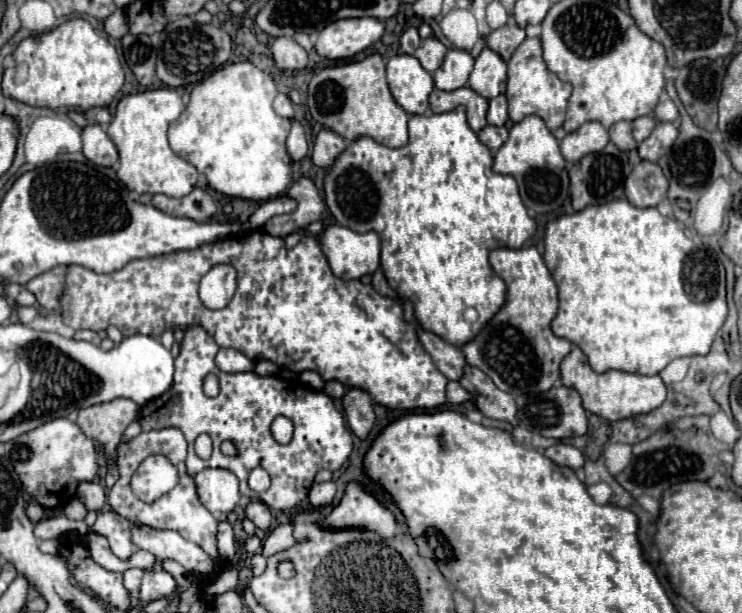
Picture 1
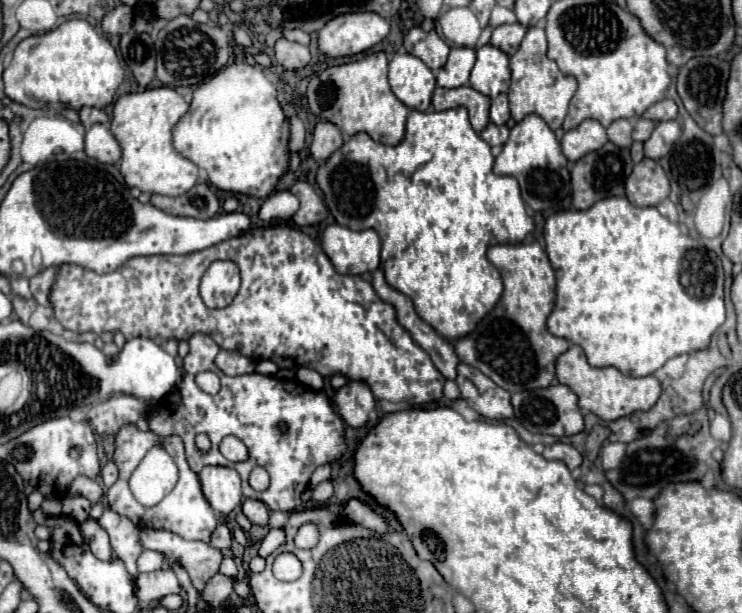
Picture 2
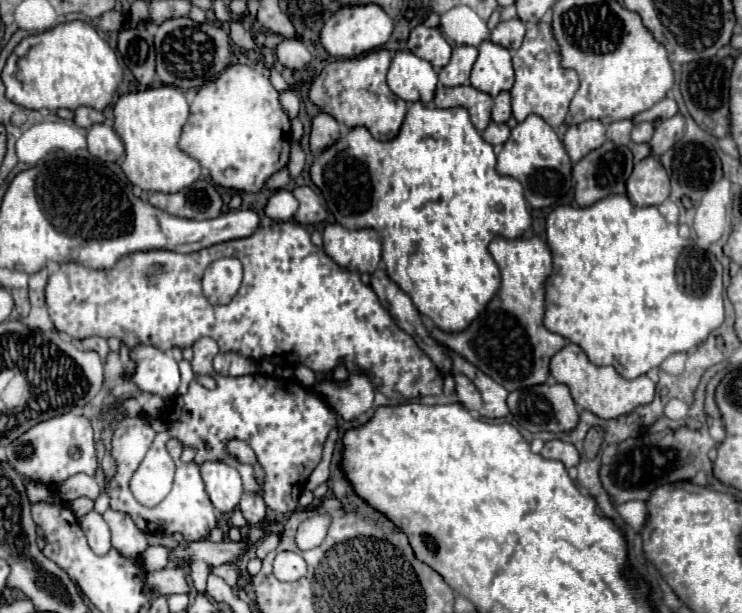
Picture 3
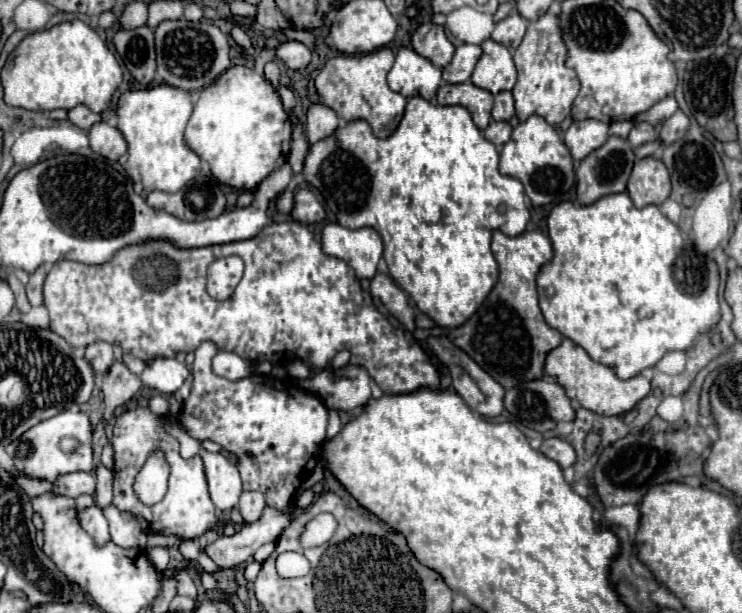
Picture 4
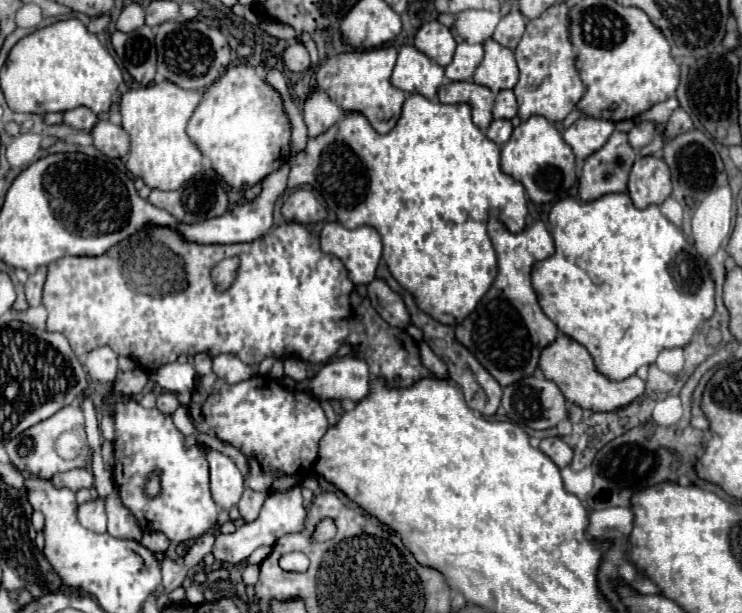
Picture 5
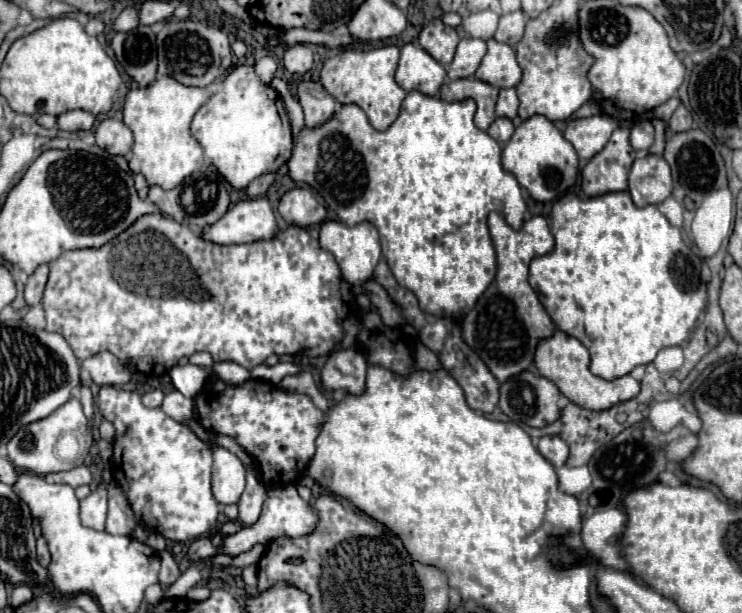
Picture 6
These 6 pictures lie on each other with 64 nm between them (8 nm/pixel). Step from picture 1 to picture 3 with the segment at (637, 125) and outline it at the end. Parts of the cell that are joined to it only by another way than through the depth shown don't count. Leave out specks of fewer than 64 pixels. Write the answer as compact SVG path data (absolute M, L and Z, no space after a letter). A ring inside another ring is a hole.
M638 122L632 130L632 142L648 142L652 138L654 124L652 122Z

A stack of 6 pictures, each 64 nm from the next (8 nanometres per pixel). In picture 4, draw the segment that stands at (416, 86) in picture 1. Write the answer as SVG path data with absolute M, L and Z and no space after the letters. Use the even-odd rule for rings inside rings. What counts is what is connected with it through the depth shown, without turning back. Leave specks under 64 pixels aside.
M400 48L396 62L388 72L390 90L402 94L404 98L422 96L424 100L434 100L440 82L442 70L416 54L412 48Z

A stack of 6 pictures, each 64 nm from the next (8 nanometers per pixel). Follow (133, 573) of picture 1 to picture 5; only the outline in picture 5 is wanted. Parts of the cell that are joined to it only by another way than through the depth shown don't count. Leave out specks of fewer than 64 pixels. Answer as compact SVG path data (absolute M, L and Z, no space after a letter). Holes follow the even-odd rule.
M116 492L106 500L106 516L108 516L108 534L120 540L136 540L141 542L143 530L136 518L120 504L120 498Z

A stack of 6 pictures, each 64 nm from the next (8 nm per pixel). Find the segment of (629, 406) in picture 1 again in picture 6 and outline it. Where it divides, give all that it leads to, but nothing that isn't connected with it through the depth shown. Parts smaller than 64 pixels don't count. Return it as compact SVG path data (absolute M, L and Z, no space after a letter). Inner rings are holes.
M556 330L548 340L540 342L540 348L536 350L536 360L534 360L538 372L552 380L558 390L574 404L588 408L588 410L608 410L618 402L626 402L634 398L640 392L640 382L634 380L630 374L622 376L620 380L604 380L596 374L590 372L590 354L588 350L572 336Z

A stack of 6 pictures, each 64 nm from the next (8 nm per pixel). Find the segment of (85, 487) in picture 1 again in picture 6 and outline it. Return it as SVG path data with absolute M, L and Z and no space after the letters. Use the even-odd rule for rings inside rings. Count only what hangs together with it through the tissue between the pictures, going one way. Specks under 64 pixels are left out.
M80 466L80 468L72 468L68 472L48 474L46 480L54 482L54 484L68 484L72 488L78 488L78 486L84 486L84 484L92 482L92 472L90 472L88 466Z

